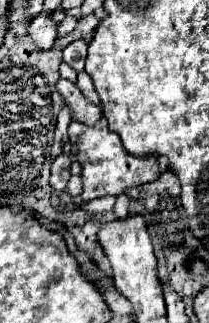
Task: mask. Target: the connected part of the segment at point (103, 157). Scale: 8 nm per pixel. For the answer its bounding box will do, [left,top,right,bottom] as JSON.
[69,121,159,203]

